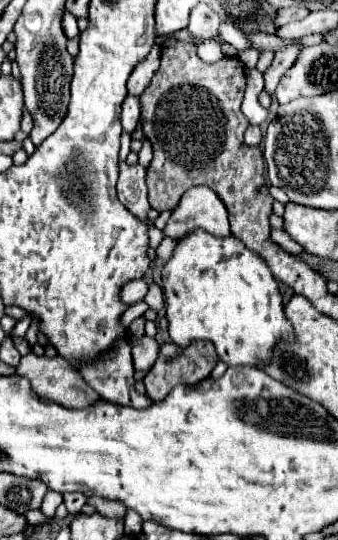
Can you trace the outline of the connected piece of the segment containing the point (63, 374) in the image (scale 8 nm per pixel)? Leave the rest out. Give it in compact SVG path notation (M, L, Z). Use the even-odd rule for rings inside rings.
M34 352L22 356L20 364L16 366L16 372L24 378L30 380L34 392L46 400L52 400L52 402L58 402L66 408L84 408L88 404L92 404L94 400L98 400L98 394L84 382L84 378L80 376L78 370L74 370L70 366L70 362L62 356L54 356L54 358L48 358L48 356L36 356Z

